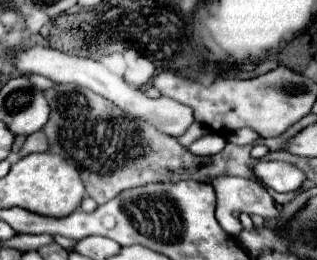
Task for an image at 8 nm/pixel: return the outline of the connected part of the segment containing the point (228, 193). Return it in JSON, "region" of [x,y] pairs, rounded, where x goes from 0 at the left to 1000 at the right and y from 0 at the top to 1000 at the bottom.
{"region":[[[713,677],[713,685],[681,685],[669,715],[688,754],[681,846],[729,908],[738,908],[738,888],[760,892],[767,881],[738,815],[776,815],[789,831],[820,823],[833,846],[877,838],[864,762],[814,692]]]}

